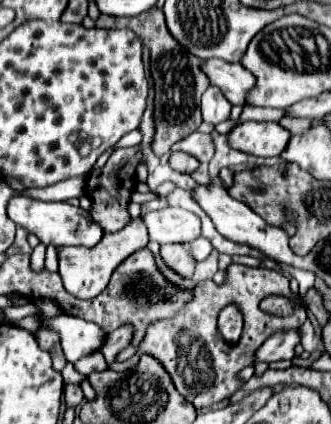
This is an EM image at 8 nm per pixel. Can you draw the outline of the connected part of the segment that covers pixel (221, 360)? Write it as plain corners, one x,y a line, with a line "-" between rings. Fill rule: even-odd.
232,263
227,268
227,276
223,284
216,284
213,280
199,282
194,290
193,300
181,310
177,316
169,320
159,320
149,326
147,336
139,348
139,352
129,359
129,362
109,364
111,370
125,372
137,366
141,356
149,354
159,360
159,364
167,370
171,376
177,392
185,396
195,408
205,408
215,402
221,402
229,398
237,388
243,384
237,376
237,372
249,364
253,364
255,350
269,338
273,332
283,332
289,328
301,328
307,320
307,312
303,308
297,308
291,316
279,318
273,314
267,314
259,308
259,302
267,294
291,294
289,280
277,272
267,268
241,266
-
235,302
239,310
243,312
243,334
237,344
229,344
223,340
223,336
217,330
217,314
223,306

